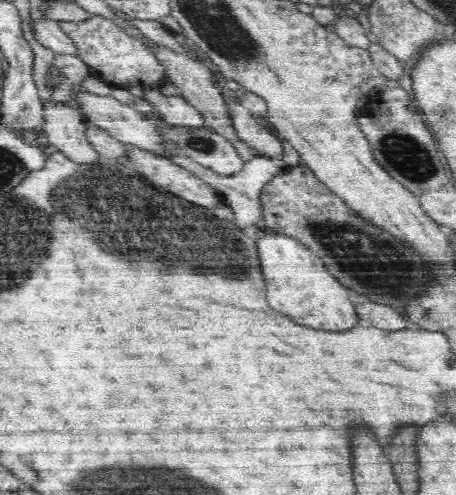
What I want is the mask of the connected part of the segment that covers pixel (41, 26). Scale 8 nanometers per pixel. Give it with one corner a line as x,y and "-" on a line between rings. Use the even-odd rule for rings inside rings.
31,18
30,25
32,25
34,31
34,38
40,45
62,54
74,55
76,53
74,44
72,44
72,41
66,36
56,20

